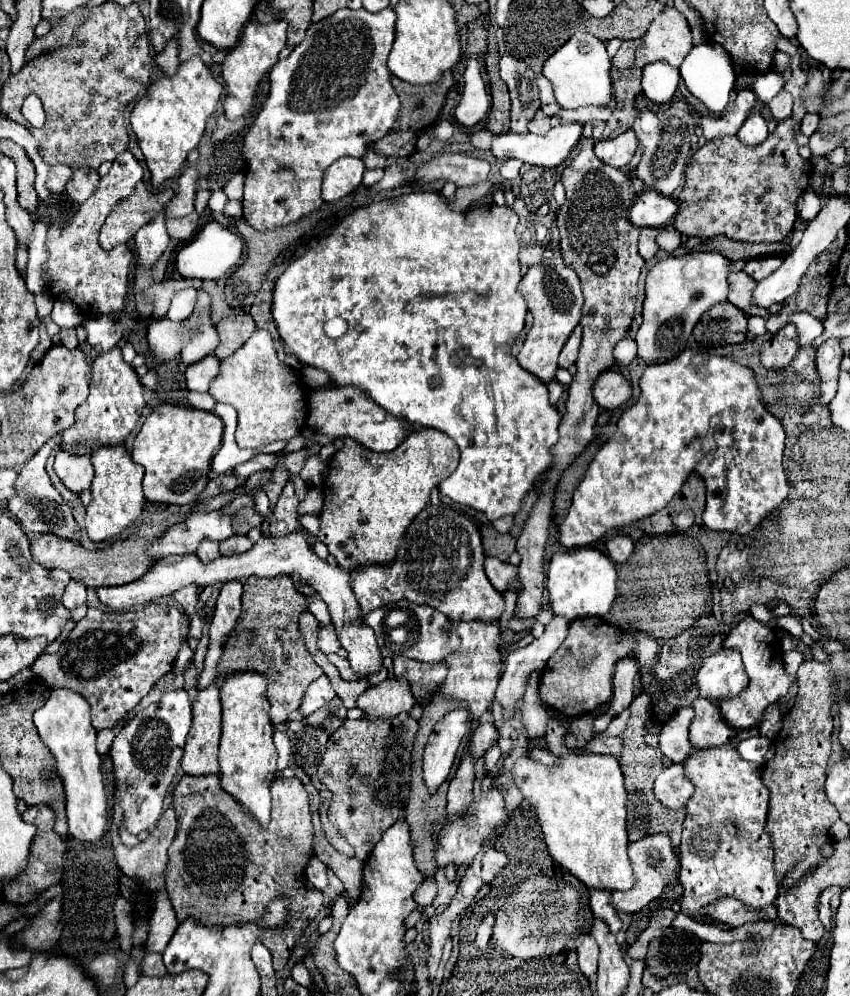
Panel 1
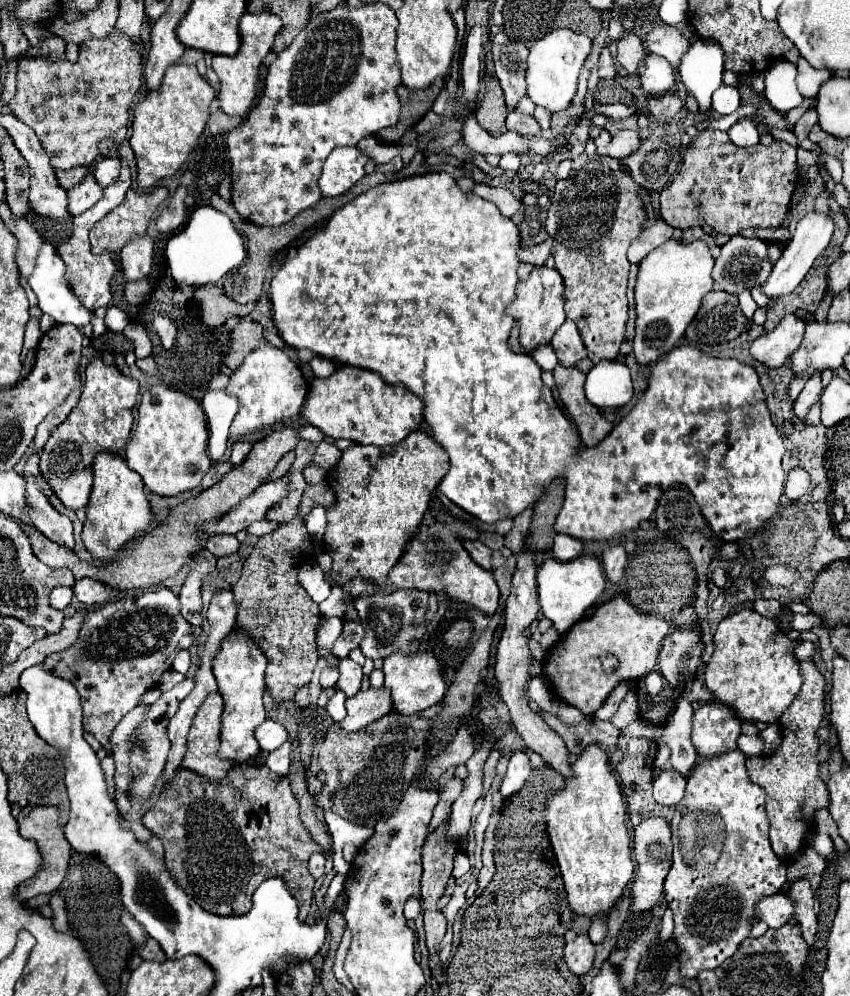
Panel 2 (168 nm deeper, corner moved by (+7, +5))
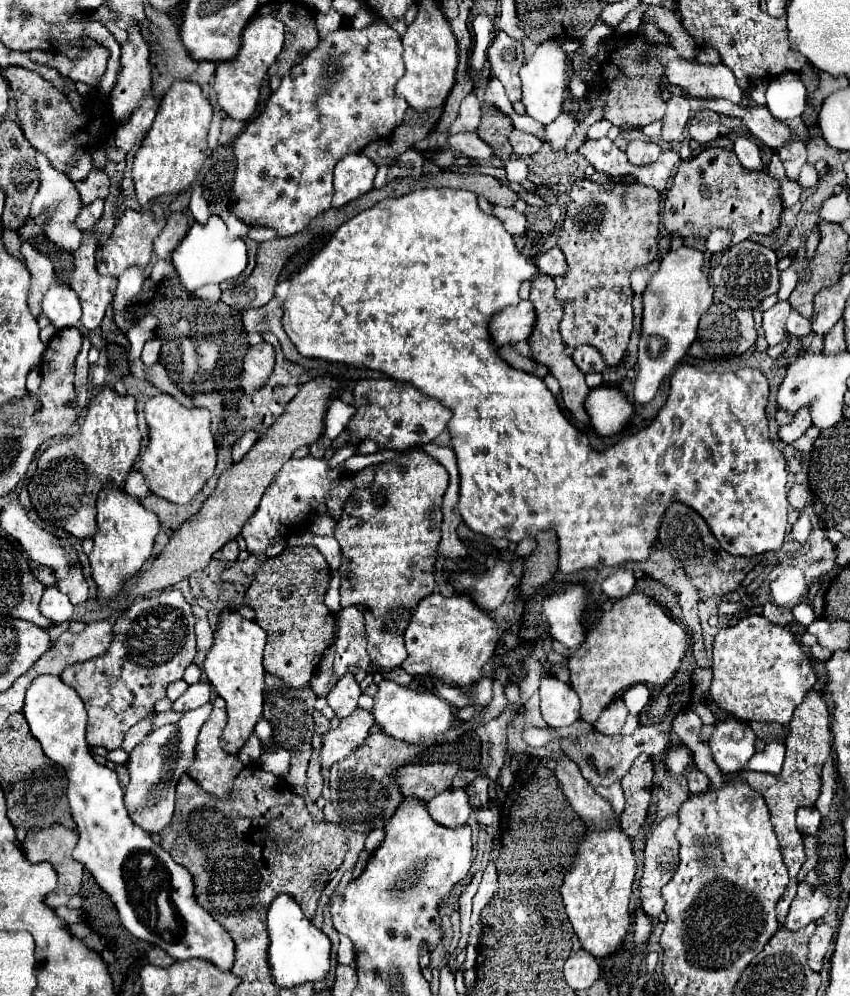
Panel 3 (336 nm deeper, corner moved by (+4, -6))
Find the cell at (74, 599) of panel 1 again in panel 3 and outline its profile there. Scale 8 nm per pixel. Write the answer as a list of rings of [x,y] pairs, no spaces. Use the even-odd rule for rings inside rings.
[[[45,587],[45,593],[39,603],[39,611],[51,619],[53,623],[63,623],[71,619],[73,605],[67,595],[63,595],[57,587]]]

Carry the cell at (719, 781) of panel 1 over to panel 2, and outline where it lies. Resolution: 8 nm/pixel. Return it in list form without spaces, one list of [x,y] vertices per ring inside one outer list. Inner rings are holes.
[[[730,750],[718,756],[702,758],[686,778],[686,794],[676,806],[670,822],[674,858],[664,882],[668,908],[674,912],[674,938],[680,946],[682,974],[696,978],[700,970],[714,970],[730,958],[738,944],[748,938],[754,924],[754,902],[778,894],[786,882],[786,866],[776,858],[768,840],[768,818],[764,810],[766,792],[748,778],[746,756]]]

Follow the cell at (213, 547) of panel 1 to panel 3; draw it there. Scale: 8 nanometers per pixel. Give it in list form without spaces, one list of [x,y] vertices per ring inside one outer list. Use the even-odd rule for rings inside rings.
[[[193,607],[193,613],[197,617],[195,623],[195,635],[197,635],[197,649],[199,651],[209,651],[213,645],[213,631],[207,623],[207,611],[203,607]]]

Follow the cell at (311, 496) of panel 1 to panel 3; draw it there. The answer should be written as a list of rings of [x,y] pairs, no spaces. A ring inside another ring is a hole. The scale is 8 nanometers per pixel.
[[[309,545],[309,547],[293,547],[283,551],[275,559],[267,559],[255,573],[255,579],[245,593],[245,605],[255,609],[257,613],[255,621],[261,623],[261,627],[267,631],[265,671],[281,677],[291,687],[303,687],[309,683],[309,679],[315,675],[315,669],[319,669],[319,661],[325,649],[333,643],[335,615],[323,603],[327,585],[329,585],[329,565],[325,557],[319,553],[319,549]]]

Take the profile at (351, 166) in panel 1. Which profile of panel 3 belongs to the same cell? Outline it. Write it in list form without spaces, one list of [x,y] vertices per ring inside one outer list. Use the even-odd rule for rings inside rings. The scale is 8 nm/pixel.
[[[363,153],[347,155],[335,165],[333,207],[341,207],[373,189],[377,165]]]

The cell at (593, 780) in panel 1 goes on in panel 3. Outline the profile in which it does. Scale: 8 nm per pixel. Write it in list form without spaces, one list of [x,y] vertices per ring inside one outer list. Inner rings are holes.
[[[609,827],[609,831],[589,831],[579,845],[571,871],[565,875],[561,895],[581,947],[595,959],[615,953],[629,933],[629,895],[633,879],[635,857],[629,837],[619,827]]]

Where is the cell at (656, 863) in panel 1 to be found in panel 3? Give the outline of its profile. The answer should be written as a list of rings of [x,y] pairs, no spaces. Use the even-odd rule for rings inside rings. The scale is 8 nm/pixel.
[[[675,815],[665,817],[651,833],[651,837],[647,839],[645,845],[645,869],[643,869],[643,877],[641,877],[641,907],[647,915],[651,917],[659,917],[665,905],[665,899],[661,895],[661,889],[671,881],[677,865],[679,865],[679,841],[675,839],[675,831],[679,827],[679,819]]]

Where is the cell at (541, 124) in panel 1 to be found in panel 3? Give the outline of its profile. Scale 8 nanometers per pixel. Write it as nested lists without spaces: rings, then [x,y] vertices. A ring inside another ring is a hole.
[[[513,129],[511,135],[509,135],[509,143],[513,147],[513,153],[521,155],[521,157],[527,157],[527,155],[533,155],[539,151],[539,147],[543,145],[543,141],[531,133],[523,133],[523,131],[517,131]]]

